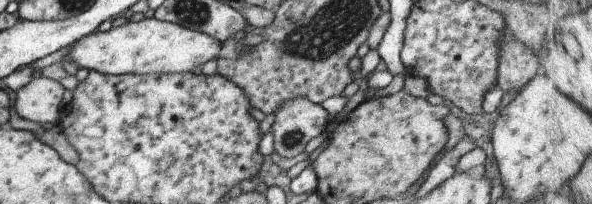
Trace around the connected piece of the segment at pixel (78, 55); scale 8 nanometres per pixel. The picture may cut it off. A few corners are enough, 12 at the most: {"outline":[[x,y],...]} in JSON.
{"outline":[[155,17],[93,31],[64,60],[104,75],[189,72],[221,43]]}

